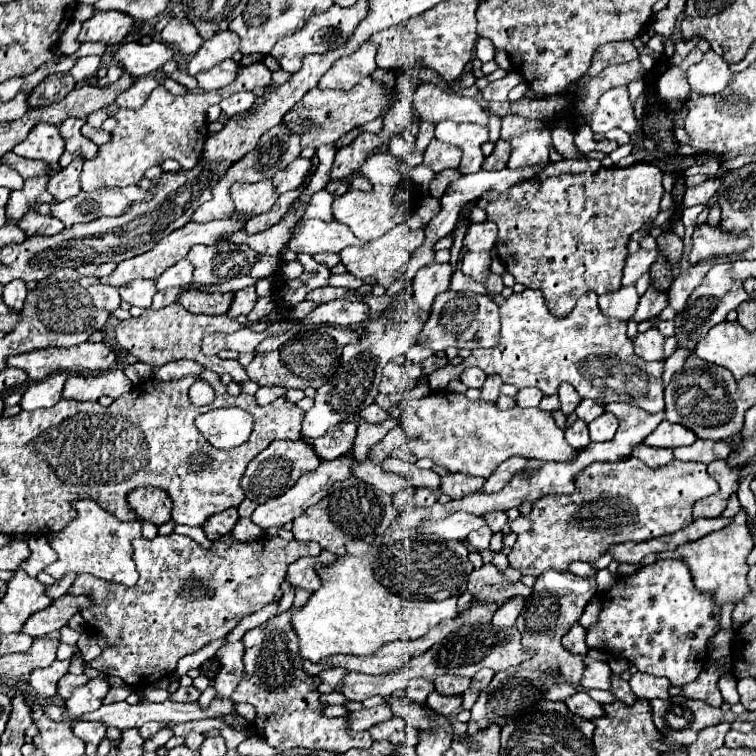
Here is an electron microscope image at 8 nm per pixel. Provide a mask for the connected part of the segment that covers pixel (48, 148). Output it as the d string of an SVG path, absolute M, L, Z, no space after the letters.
M38 123L28 137L18 143L12 149L16 155L22 155L24 159L38 159L44 161L52 171L60 171L58 159L64 151L64 143L62 137L58 135L58 127L48 125L48 123Z

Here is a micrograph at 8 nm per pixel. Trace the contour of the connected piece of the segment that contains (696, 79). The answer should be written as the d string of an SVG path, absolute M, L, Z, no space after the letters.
M708 51L704 59L688 69L688 81L692 91L696 93L720 93L724 91L734 79L732 79L730 63L724 61L716 51Z

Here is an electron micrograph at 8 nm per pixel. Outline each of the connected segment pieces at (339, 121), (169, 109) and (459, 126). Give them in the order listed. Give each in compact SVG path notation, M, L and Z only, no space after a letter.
M370 77L362 79L350 91L320 91L318 87L310 89L284 117L282 123L290 127L302 139L302 147L318 147L324 143L336 143L350 129L364 125L376 119L382 109L386 109L392 93L384 91L380 83L374 83Z
M254 63L242 67L238 79L222 89L208 93L188 93L172 95L164 85L152 91L148 101L140 109L118 109L114 113L118 125L112 131L110 143L98 149L94 159L84 161L80 175L80 185L84 191L94 191L98 187L126 187L138 185L146 169L160 165L166 159L174 159L182 169L194 169L202 157L202 147L208 137L206 129L206 109L220 103L236 91L254 91L256 87L268 87L272 83L272 73L264 63Z
M442 121L435 128L436 139L448 141L462 149L464 157L458 167L460 173L472 173L476 167L482 167L484 155L480 145L488 141L488 127L478 127L474 123L454 123L454 121Z

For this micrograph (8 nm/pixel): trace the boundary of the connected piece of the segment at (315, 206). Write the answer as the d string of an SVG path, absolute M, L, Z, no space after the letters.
M318 191L312 195L304 215L300 219L322 219L322 221L330 221L334 219L332 215L332 201L334 201L334 195L328 193L328 191Z

